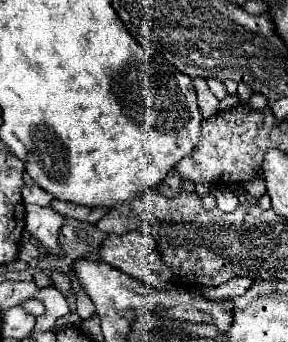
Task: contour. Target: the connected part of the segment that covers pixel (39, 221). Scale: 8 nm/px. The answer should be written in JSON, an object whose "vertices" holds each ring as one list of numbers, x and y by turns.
{"vertices":[[25,204,25,222,25,230,37,238,37,242,47,250,47,256,65,256,59,244,59,228,63,226,61,214,57,214,53,208]]}

